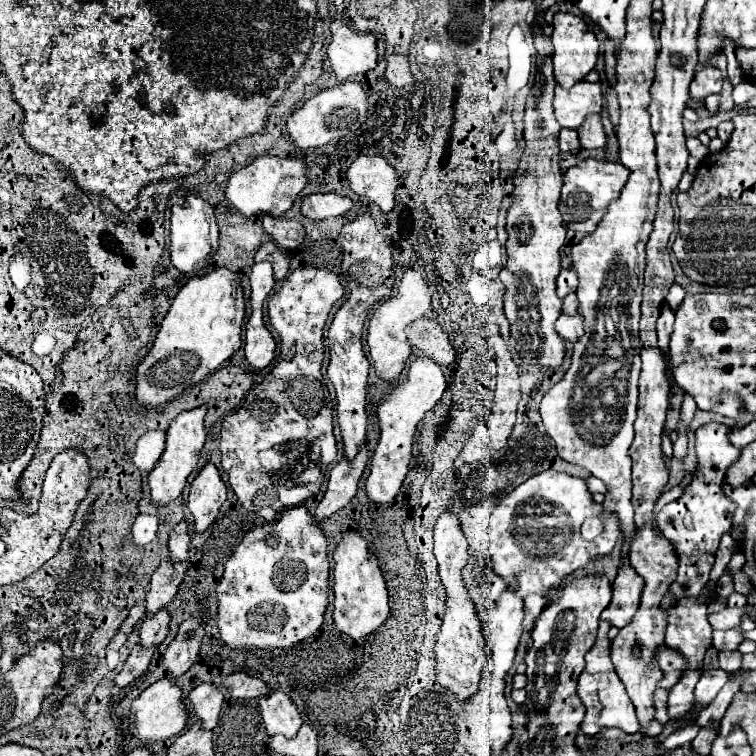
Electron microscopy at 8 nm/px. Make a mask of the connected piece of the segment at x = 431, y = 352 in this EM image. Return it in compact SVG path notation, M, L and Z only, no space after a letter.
M419 318L409 324L407 338L413 348L433 358L437 364L451 364L457 358L457 352L449 342L449 334L445 334L431 318Z

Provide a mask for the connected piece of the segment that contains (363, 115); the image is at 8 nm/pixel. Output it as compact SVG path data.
M341 82L335 88L321 90L309 98L299 110L287 118L287 132L291 142L299 148L319 148L335 138L343 138L357 130L367 120L367 96L359 82Z

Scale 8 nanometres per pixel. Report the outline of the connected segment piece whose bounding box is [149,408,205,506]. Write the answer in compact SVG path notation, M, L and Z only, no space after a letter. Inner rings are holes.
M195 408L195 410L187 410L181 412L169 426L167 430L167 442L165 442L165 452L161 454L159 462L155 464L155 468L149 474L149 488L151 488L151 504L155 506L167 506L171 500L175 500L185 484L187 484L187 476L197 468L199 462L199 452L205 444L205 426L203 426L203 418L205 418L205 410L203 408Z

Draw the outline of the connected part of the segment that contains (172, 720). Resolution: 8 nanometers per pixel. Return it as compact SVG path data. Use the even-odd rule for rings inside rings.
M163 678L155 684L151 684L139 698L135 698L135 702L131 704L131 714L133 714L133 736L145 744L145 746L151 746L155 742L165 742L167 738L171 736L177 736L181 734L181 730L185 728L187 724L187 718L189 714L185 712L185 700L183 700L183 694L179 690L179 686L169 680L169 678Z

